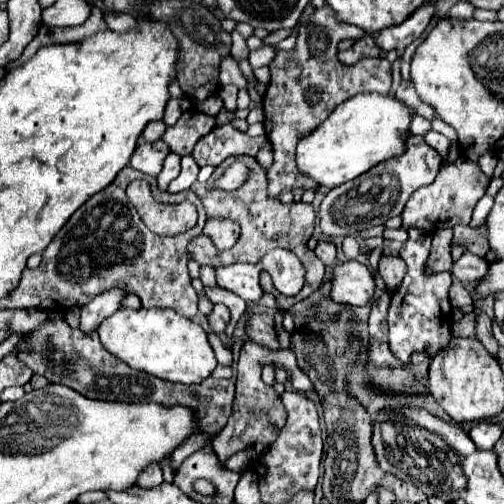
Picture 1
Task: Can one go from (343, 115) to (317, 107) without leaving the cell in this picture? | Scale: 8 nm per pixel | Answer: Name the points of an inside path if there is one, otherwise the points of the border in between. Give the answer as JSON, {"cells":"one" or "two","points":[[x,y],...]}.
{"cells":"two","points":[[298,142],[300,136],[316,129],[341,103],[347,102],[347,99],[352,99],[358,94],[371,94],[375,92]]}

